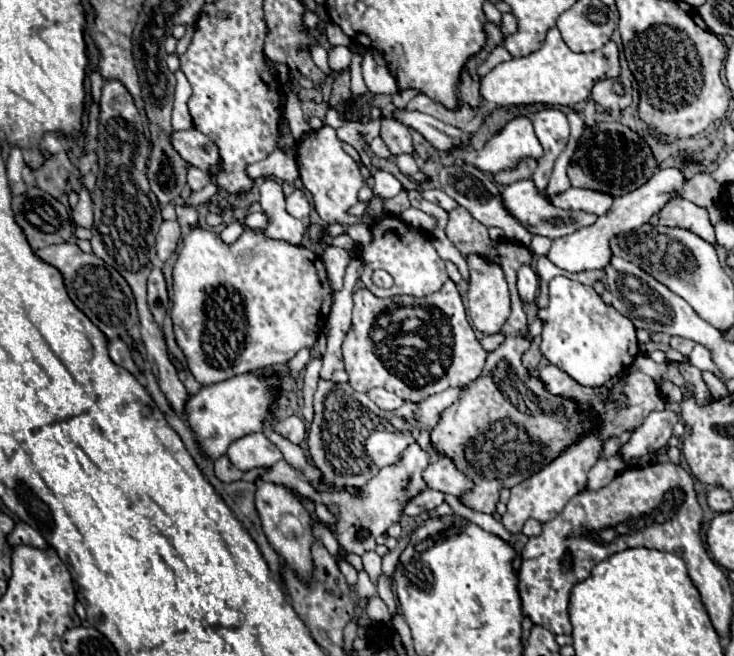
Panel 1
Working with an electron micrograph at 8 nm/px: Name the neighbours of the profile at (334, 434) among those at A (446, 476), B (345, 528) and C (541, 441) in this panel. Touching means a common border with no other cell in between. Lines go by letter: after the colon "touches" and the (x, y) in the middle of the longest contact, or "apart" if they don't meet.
A: apart
B: touches (388, 465)
C: touches (446, 409)

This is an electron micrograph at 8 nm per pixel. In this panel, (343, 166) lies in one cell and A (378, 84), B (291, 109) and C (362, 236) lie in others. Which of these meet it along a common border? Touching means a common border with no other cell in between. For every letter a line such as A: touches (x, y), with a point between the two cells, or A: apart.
A: apart
B: touches (304, 137)
C: touches (359, 224)

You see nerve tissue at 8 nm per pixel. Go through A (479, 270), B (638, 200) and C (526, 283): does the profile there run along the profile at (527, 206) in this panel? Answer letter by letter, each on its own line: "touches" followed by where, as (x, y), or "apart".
A: apart
B: touches (575, 230)
C: apart

